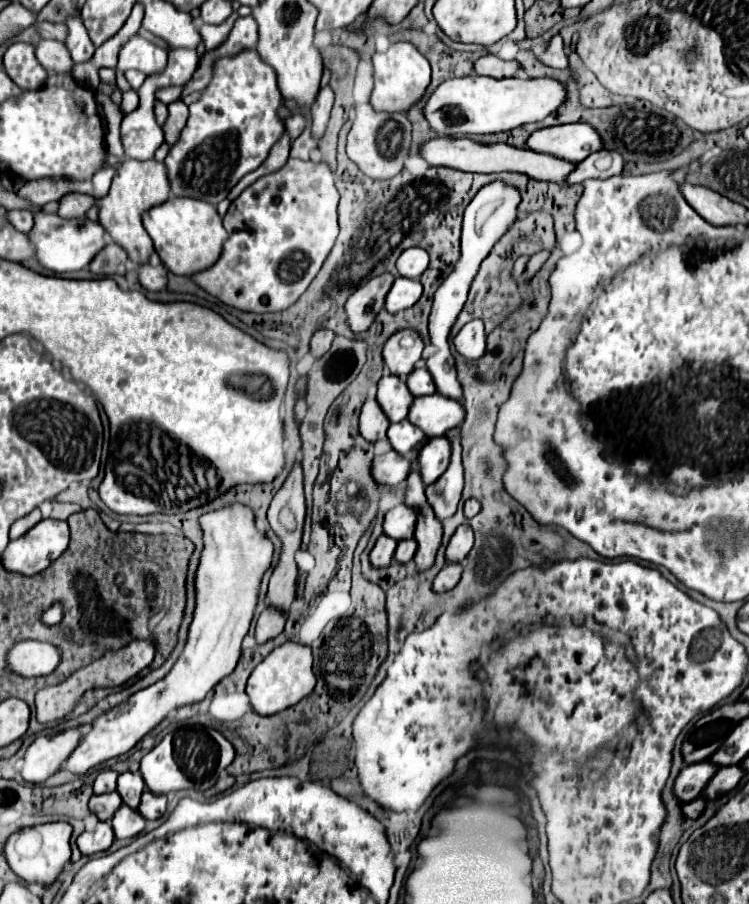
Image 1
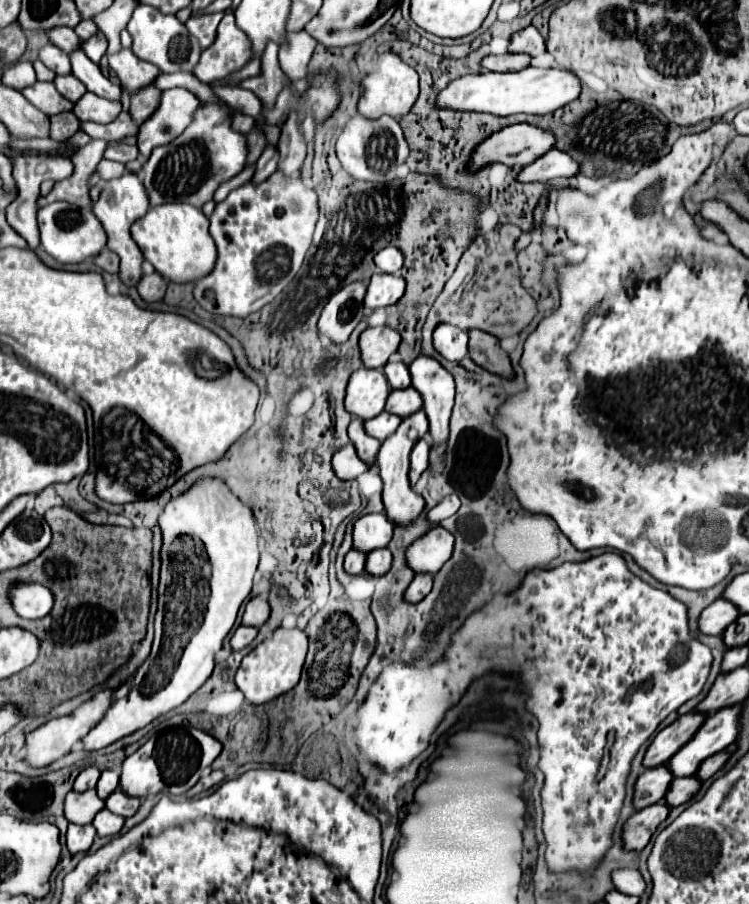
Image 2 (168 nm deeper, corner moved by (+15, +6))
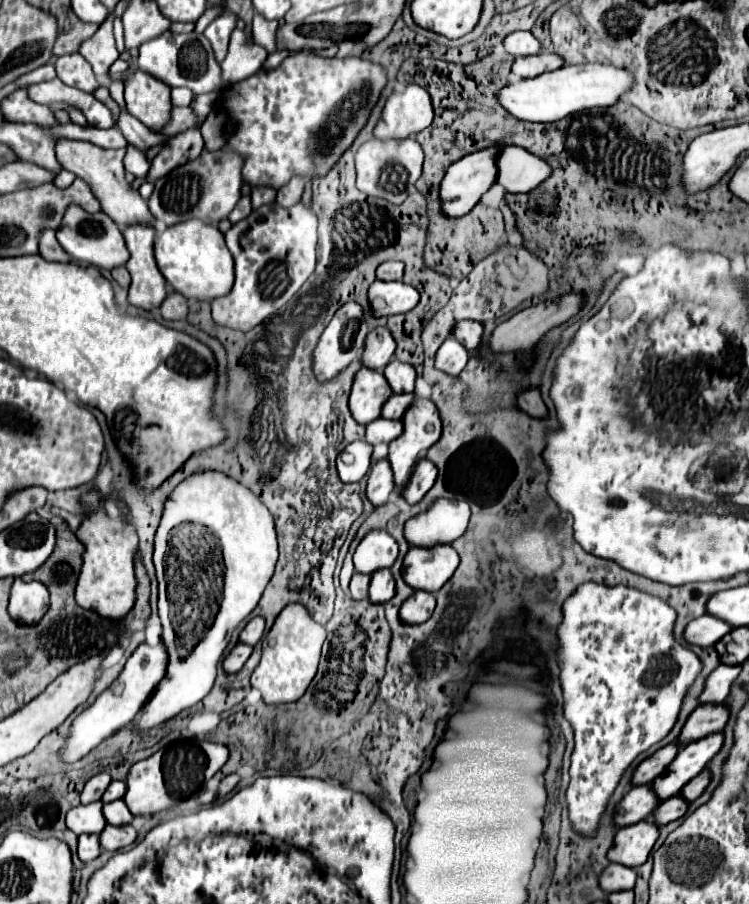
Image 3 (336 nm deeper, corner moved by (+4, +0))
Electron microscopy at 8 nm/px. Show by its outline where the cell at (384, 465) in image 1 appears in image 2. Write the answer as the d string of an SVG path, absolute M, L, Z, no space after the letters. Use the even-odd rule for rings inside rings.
M347 443L345 447L341 447L339 451L335 451L333 455L333 473L339 479L355 479L361 473L365 473L369 467L365 467L365 463L357 457L357 451L351 443Z

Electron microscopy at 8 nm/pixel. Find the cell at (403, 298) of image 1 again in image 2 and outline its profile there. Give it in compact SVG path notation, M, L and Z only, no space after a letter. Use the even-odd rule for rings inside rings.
M375 273L369 281L367 295L365 295L365 307L377 309L395 305L405 293L405 279L399 275L389 273Z

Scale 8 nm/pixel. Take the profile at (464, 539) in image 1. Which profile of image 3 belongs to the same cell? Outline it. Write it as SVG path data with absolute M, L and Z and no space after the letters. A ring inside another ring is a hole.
M452 545L412 547L404 557L404 581L412 589L436 593L454 575L460 557Z

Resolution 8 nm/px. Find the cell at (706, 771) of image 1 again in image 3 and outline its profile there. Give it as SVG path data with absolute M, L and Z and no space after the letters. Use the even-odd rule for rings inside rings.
M636 785L624 795L620 805L616 807L614 821L620 827L634 825L638 821L648 819L658 805L660 805L660 799L656 797L652 785Z

